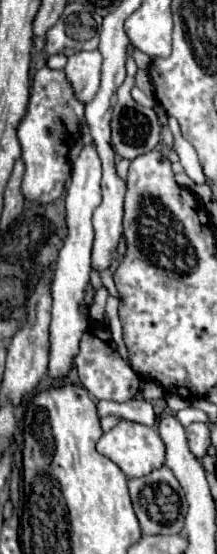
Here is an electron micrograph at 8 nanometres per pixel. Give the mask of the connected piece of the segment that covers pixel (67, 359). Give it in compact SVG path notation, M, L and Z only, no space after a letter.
M85 122L81 124L81 142L85 144L83 152L79 158L73 162L73 172L71 172L71 184L67 188L67 198L65 198L65 222L67 222L67 238L59 250L57 266L55 266L55 278L51 284L51 294L53 294L53 308L51 308L51 354L49 354L49 376L53 378L65 378L73 356L77 354L77 346L81 340L81 334L85 326L89 324L87 316L79 312L79 302L85 294L85 286L89 282L89 272L91 272L91 248L93 248L93 224L91 216L93 210L101 202L101 160L97 158L97 152L89 146L89 130Z

